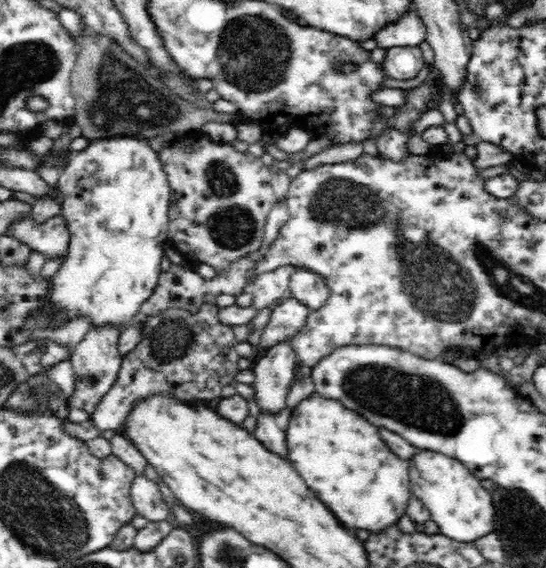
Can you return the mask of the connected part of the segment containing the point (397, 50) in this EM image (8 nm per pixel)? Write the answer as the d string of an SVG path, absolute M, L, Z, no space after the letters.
M392 45L384 49L378 67L387 76L406 80L416 76L425 65L419 45Z

